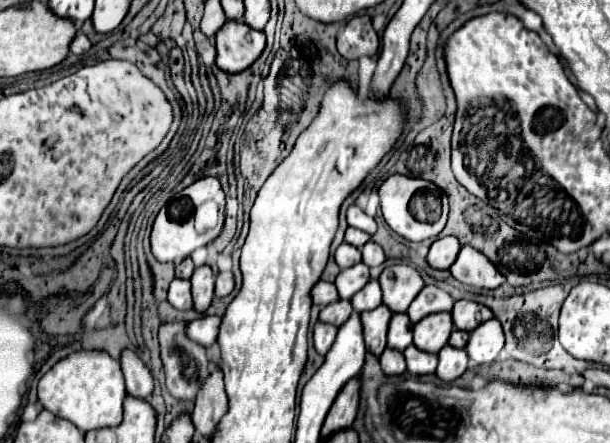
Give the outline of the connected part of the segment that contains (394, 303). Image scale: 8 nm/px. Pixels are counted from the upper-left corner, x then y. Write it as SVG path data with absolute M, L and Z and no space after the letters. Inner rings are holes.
M407 264L385 268L379 282L383 288L383 304L387 304L391 312L407 312L409 304L425 286L419 272Z

